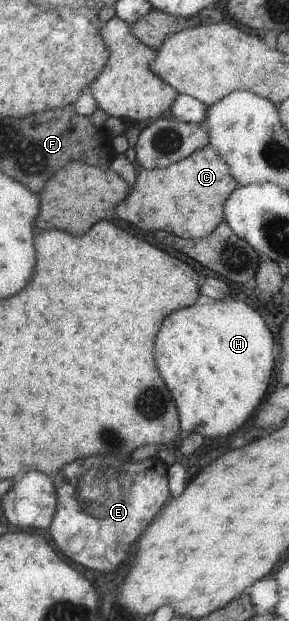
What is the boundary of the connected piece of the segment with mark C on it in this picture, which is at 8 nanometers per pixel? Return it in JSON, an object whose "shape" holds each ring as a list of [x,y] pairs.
{"shape":[[[208,145],[175,164],[153,169],[136,166],[135,171],[135,181],[128,196],[115,206],[116,217],[144,231],[162,229],[186,240],[207,237],[208,233],[215,232],[223,221],[223,205],[240,187],[232,178],[227,163],[219,157],[216,149]]]}

